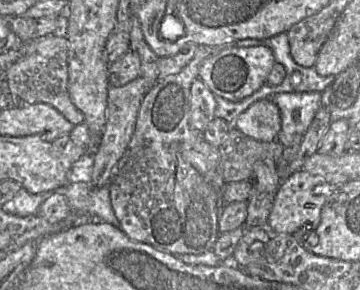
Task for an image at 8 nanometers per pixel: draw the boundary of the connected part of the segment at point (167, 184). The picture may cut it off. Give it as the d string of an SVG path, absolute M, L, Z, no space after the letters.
M235 41L220 45L198 45L193 58L178 73L157 79L145 93L130 142L107 185L113 211L120 223L119 228L131 240L150 244L172 255L200 255L213 250L220 235L219 217L224 203L203 176L183 159L181 146L204 140L202 132L190 124L190 87L194 79L198 78L200 63L223 50L235 47Z

